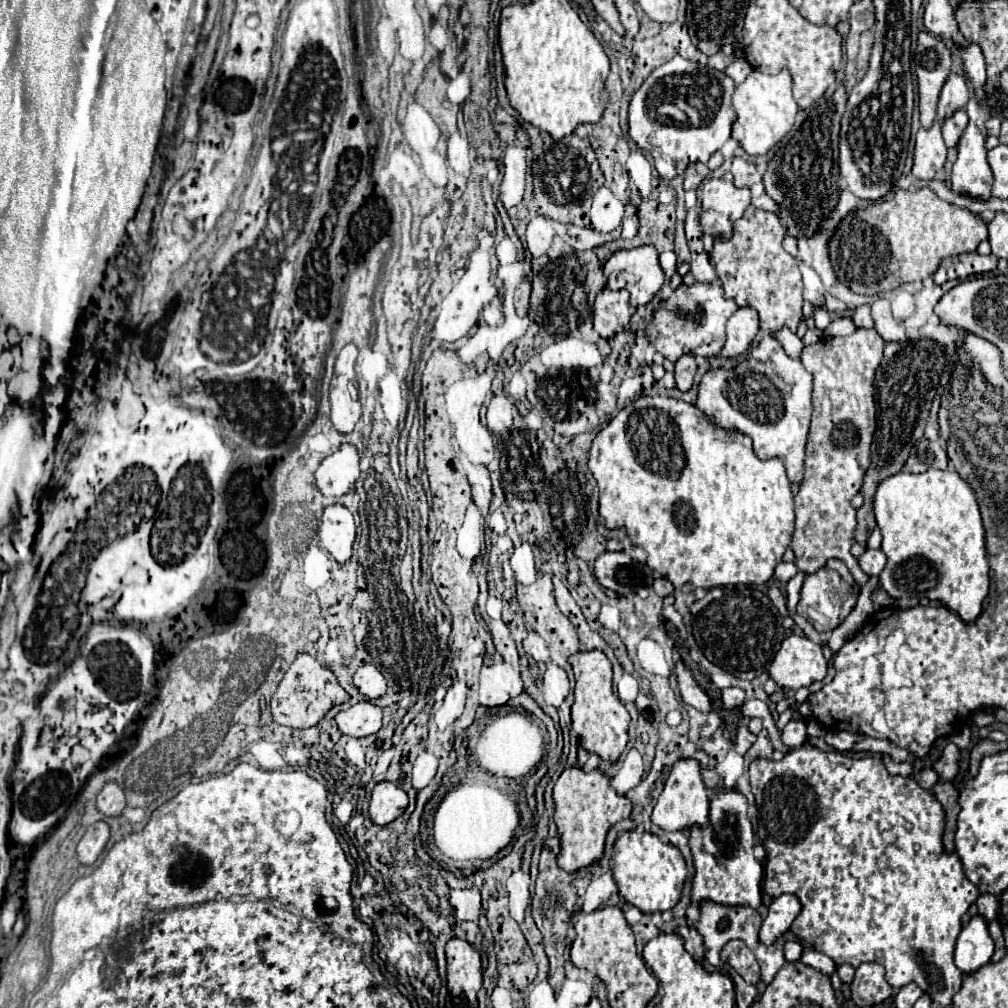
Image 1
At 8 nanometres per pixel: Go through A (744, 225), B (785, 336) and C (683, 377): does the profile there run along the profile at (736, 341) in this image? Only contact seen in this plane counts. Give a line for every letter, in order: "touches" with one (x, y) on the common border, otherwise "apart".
A: touches (757, 314)
B: apart
C: apart

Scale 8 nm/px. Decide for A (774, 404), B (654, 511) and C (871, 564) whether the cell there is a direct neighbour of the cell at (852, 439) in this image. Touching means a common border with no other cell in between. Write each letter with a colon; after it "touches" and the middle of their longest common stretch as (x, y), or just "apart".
A: touches (810, 416)
B: touches (794, 521)
C: touches (861, 568)

